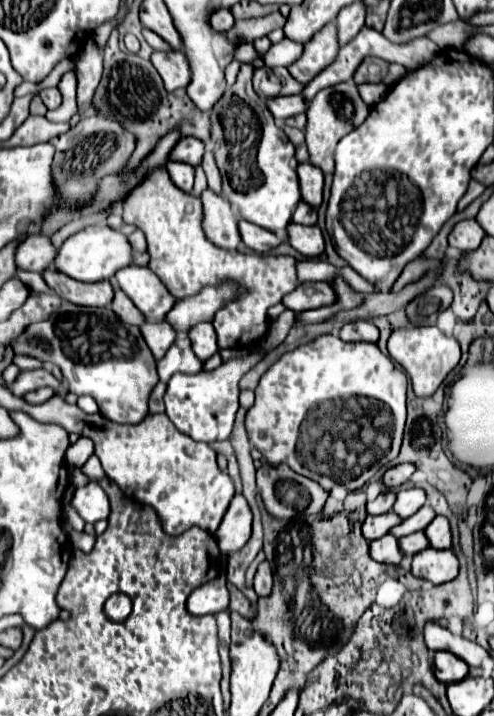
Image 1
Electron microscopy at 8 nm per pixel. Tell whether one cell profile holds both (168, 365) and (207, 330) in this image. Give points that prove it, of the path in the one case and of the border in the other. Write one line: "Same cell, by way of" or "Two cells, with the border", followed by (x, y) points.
Two cells, with the border (188, 334), (195, 355), (197, 355), (197, 357), (202, 362), (204, 362)

